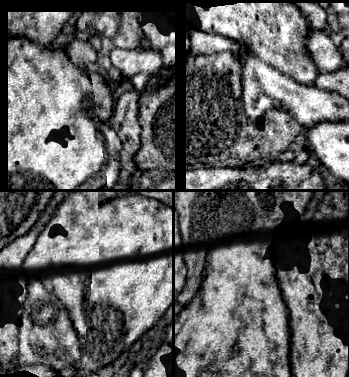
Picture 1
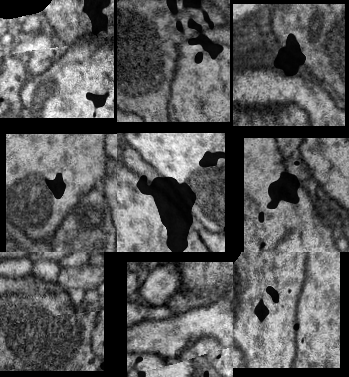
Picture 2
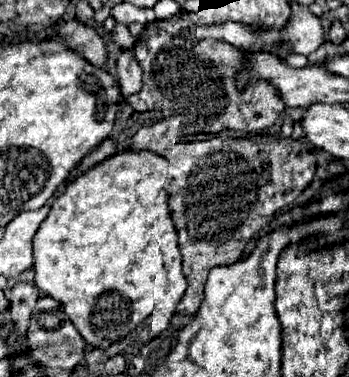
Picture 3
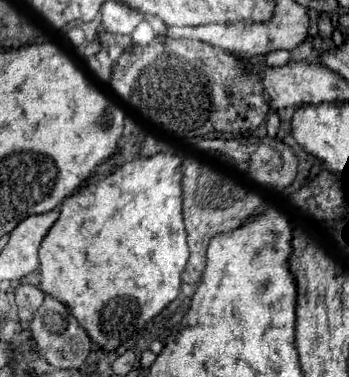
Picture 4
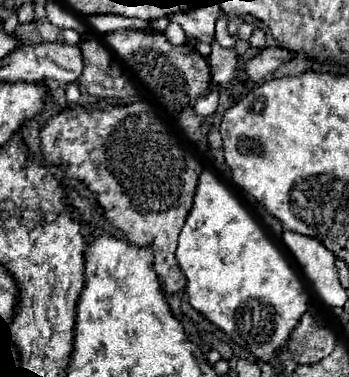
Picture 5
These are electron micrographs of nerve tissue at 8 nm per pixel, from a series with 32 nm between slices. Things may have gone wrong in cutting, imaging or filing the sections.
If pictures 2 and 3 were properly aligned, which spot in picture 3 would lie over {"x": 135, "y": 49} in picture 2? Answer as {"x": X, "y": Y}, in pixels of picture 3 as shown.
{"x": 211, "y": 193}

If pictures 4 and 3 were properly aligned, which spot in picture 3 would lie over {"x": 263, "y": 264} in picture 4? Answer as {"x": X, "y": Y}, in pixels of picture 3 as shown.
{"x": 254, "y": 304}

